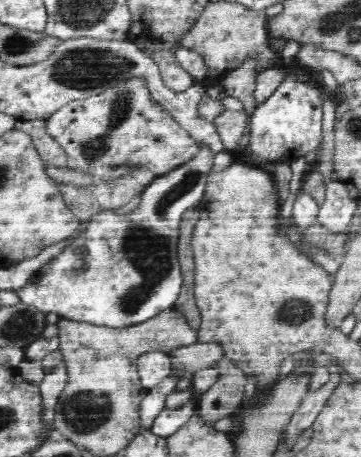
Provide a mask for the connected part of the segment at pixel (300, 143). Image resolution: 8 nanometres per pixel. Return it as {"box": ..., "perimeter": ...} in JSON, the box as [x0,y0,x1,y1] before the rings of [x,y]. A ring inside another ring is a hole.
{"box":[247,71,323,163],"perimeter":[[[289,71],[276,91],[263,103],[257,104],[250,115],[247,149],[264,162],[289,163],[318,150],[323,139],[323,101],[319,94],[313,83],[293,80],[293,74]]]}

